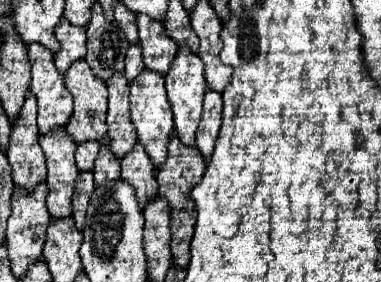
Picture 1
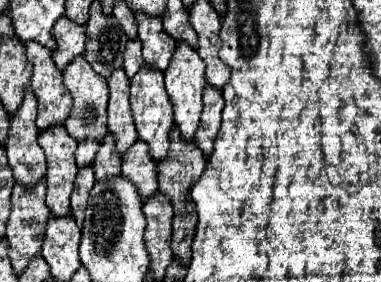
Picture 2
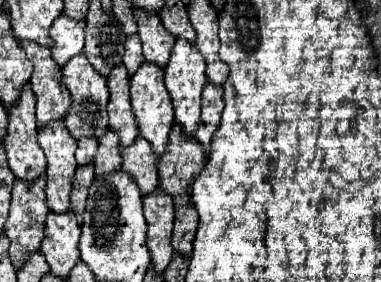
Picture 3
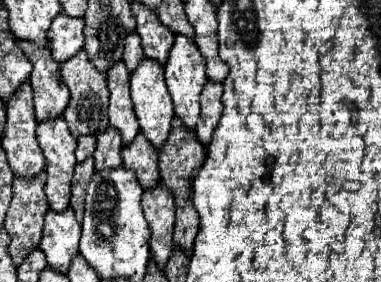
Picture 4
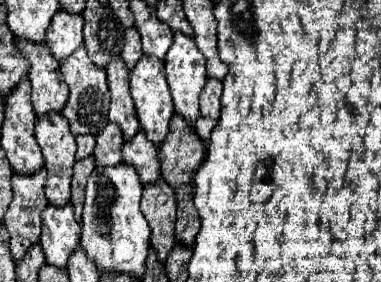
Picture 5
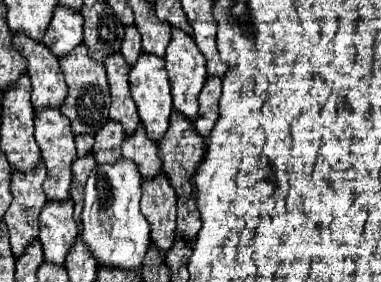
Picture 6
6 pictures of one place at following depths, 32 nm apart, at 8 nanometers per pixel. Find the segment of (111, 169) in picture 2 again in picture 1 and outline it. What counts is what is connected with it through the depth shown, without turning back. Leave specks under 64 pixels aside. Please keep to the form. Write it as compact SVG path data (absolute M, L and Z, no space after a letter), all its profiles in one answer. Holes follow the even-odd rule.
M104 144L94 164L94 184L106 186L106 184L114 184L116 180L120 180L120 162Z

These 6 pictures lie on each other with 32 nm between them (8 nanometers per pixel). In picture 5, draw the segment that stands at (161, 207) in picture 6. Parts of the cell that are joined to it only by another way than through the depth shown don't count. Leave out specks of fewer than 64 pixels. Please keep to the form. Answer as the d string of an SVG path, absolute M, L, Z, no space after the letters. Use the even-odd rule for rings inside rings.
M158 178L154 184L144 186L142 192L142 214L150 224L152 236L150 244L158 254L160 264L166 262L168 252L174 248L174 220L176 220L176 200L172 188Z

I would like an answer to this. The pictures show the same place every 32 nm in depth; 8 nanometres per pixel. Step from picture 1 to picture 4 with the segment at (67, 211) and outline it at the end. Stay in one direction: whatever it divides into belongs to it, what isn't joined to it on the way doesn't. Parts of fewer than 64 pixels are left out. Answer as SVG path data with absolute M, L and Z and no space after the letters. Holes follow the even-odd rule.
M64 118L48 120L36 128L38 144L46 156L46 196L52 210L70 206L70 182L76 166L76 138L70 134Z

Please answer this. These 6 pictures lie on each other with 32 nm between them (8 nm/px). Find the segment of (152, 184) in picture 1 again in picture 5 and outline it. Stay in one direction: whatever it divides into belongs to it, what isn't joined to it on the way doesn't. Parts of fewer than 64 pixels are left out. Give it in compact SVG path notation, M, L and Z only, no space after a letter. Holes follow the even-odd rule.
M138 130L138 134L128 144L124 144L122 158L124 164L136 168L142 184L154 184L160 178L158 148L150 140L146 140L142 130Z

